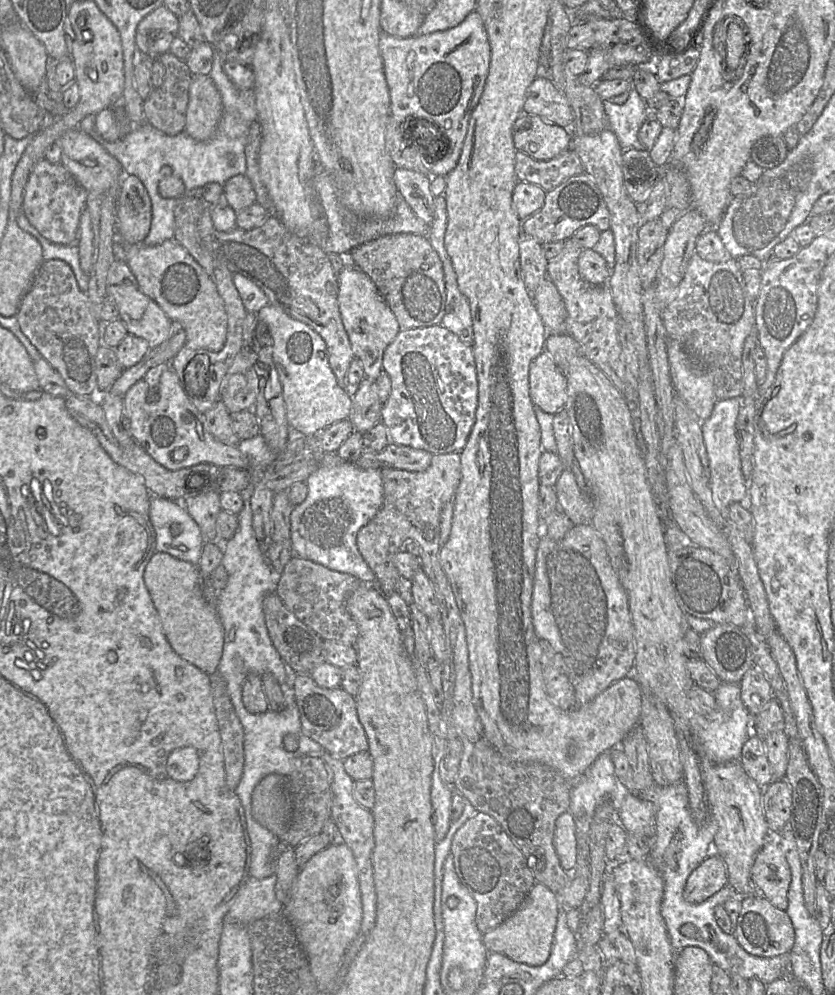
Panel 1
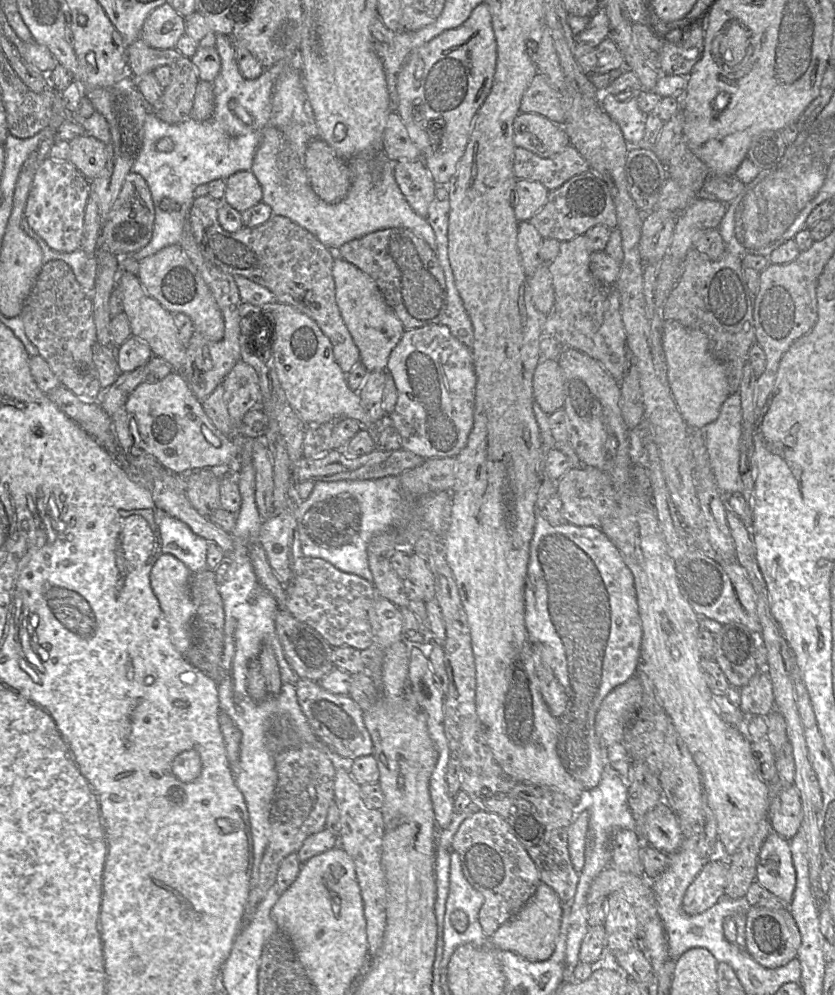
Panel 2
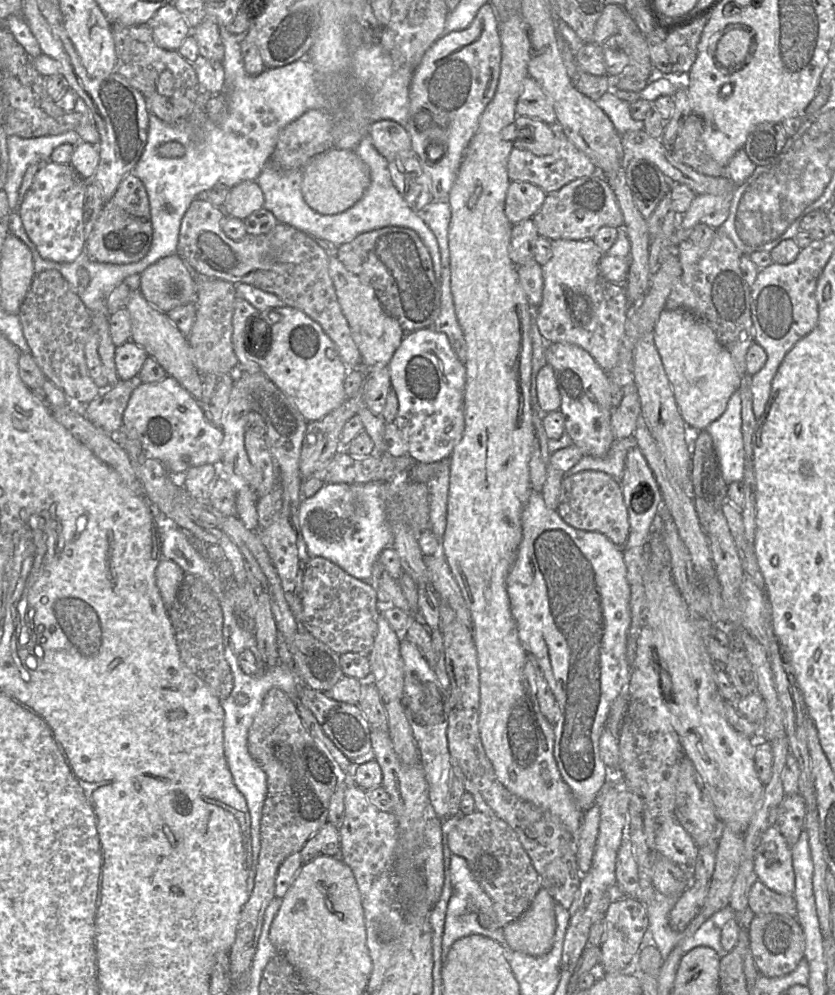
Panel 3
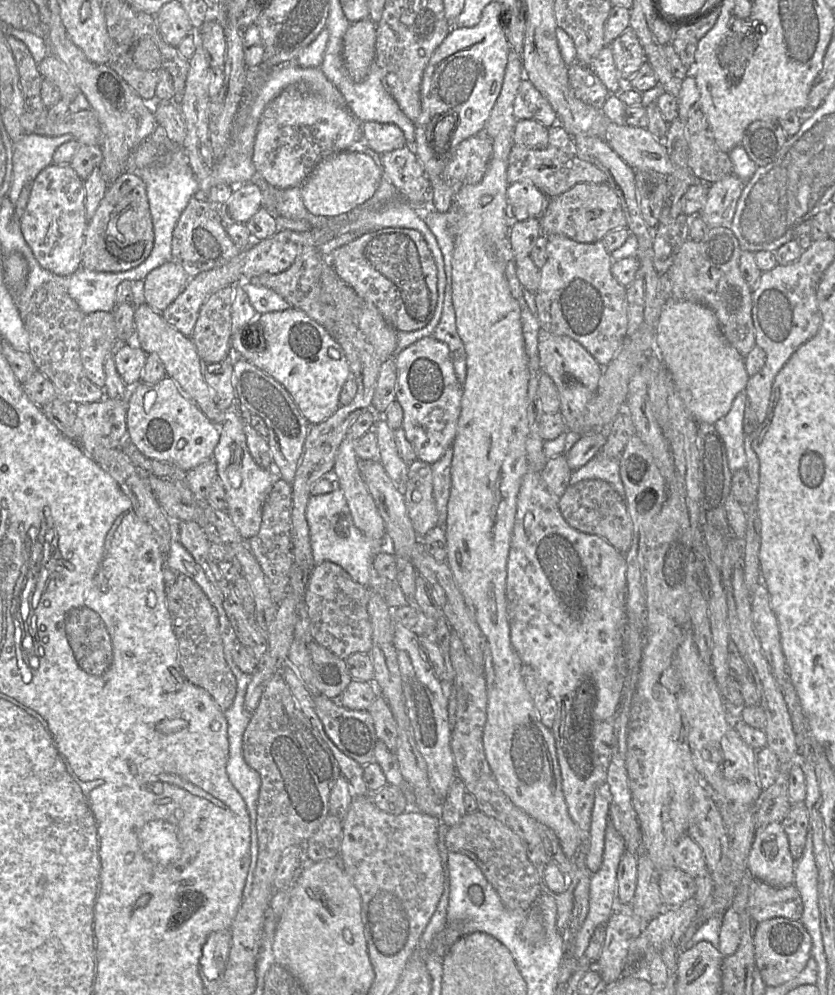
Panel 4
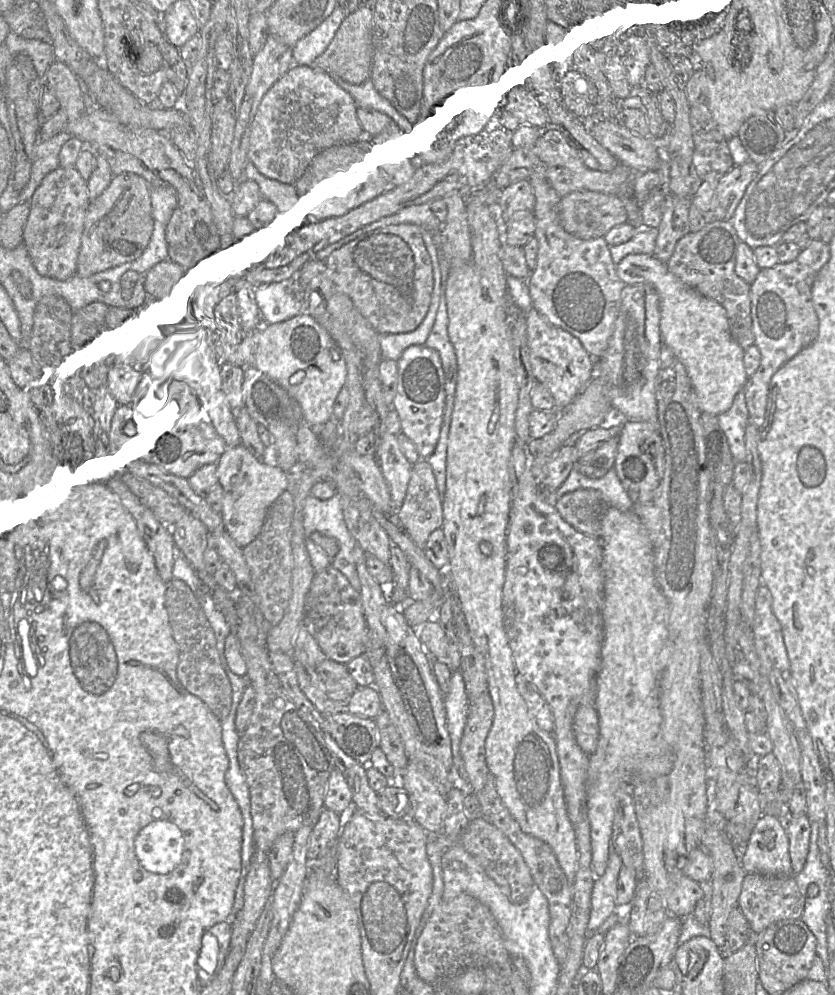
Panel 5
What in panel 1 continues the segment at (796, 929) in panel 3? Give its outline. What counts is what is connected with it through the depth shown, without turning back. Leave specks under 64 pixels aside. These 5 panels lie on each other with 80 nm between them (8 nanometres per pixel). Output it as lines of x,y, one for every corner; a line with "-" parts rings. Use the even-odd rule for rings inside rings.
748,896
742,900
733,935
742,948
751,955
776,957
789,953
795,941
795,932
785,910
775,907
764,896

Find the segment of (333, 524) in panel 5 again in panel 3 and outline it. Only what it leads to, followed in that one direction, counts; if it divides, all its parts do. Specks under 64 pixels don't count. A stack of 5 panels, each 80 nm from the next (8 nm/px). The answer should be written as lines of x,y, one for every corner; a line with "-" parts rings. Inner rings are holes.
406,474
387,482
326,483
313,496
302,498
299,525
309,559
326,558
354,578
369,581
380,553
392,547
394,535
386,514
387,499
392,496
400,496
408,522
416,533
430,527
428,485
410,481

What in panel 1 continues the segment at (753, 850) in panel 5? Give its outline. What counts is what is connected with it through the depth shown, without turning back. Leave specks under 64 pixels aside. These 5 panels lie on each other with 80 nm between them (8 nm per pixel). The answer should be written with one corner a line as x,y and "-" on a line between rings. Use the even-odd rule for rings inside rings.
767,841
756,854
751,879
771,904
787,909
791,871
779,841

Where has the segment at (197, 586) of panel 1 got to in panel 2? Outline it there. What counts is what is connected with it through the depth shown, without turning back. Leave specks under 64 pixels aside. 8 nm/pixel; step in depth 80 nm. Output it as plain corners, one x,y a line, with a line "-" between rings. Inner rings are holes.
162,553
152,567
150,582
160,607
168,622
171,640
175,648
186,657
193,645
195,606
190,594
190,579
194,574
175,556

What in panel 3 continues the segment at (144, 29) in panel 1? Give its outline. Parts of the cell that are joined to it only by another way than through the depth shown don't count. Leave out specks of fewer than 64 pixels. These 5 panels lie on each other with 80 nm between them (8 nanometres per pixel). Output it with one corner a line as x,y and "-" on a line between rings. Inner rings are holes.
173,3
158,9
147,24
152,30
156,46
166,50
178,50
184,39
192,33
192,28

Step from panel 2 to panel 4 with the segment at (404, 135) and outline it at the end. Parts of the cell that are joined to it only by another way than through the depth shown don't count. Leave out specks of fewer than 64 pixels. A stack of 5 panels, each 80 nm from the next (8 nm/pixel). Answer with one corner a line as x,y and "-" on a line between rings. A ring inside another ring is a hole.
368,121
361,126
363,142
369,151
381,155
407,145
403,131
395,124

